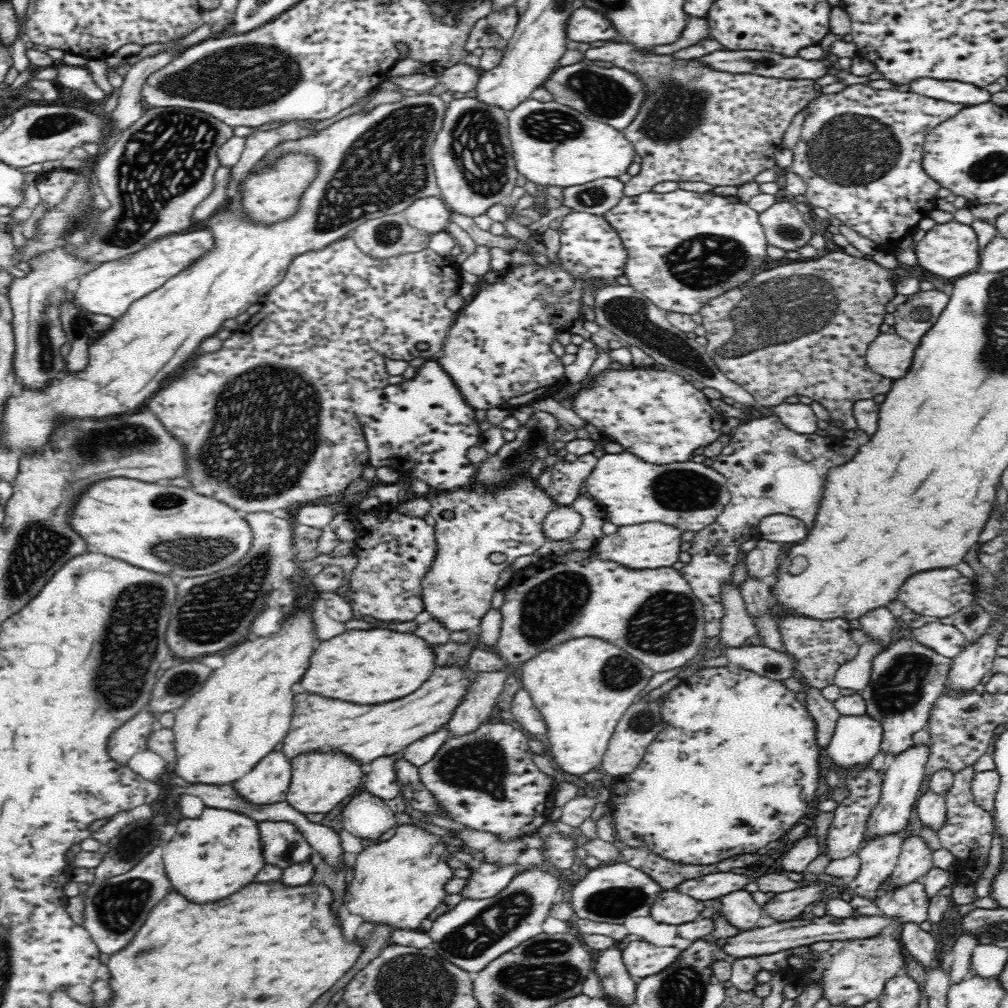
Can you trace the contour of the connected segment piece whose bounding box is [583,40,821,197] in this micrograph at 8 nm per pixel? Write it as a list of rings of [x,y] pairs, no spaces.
[[[617,40],[609,41],[600,47],[590,47],[583,54],[583,58],[590,61],[596,60],[608,60],[614,62],[614,66],[629,70],[630,73],[640,75],[640,79],[644,80],[644,83],[648,85],[648,91],[650,96],[646,97],[646,102],[642,104],[638,116],[634,118],[634,121],[623,130],[626,139],[634,145],[636,154],[640,157],[641,171],[638,175],[632,177],[625,183],[623,188],[624,197],[633,197],[643,192],[652,190],[652,186],[660,184],[660,182],[707,182],[712,186],[736,186],[739,188],[743,184],[754,182],[756,176],[764,170],[770,170],[776,168],[775,155],[783,149],[782,141],[786,130],[792,124],[795,116],[806,109],[806,106],[816,98],[821,96],[821,92],[818,90],[818,86],[815,84],[815,80],[810,79],[798,79],[798,80],[786,80],[784,78],[771,78],[764,76],[757,76],[756,74],[729,74],[728,72],[720,72],[718,70],[710,69],[698,61],[683,61],[670,57],[670,55],[642,55],[638,52],[638,49],[630,43],[617,42]]]

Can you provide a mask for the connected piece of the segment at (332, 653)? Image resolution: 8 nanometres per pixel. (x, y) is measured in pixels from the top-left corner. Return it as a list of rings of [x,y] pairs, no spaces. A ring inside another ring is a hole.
[[[388,628],[348,630],[315,646],[301,689],[326,698],[380,705],[420,689],[435,669],[433,647],[418,635]]]

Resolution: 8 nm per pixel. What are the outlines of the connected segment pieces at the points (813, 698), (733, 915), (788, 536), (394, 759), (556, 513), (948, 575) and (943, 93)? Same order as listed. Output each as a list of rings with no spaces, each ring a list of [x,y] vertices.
[[[810,687],[806,696],[806,708],[816,725],[817,743],[820,747],[827,747],[841,714],[832,702],[824,699],[820,690]]]
[[[745,889],[738,890],[719,898],[722,902],[721,912],[732,926],[742,931],[756,926],[758,918],[762,916],[761,907],[753,898],[752,893]]]
[[[787,514],[764,517],[758,525],[757,537],[772,542],[800,542],[808,536],[808,528],[799,518]]]
[[[403,753],[390,754],[376,758],[366,766],[363,787],[372,794],[385,800],[401,795],[401,786],[397,781],[395,764],[403,758]]]
[[[559,505],[544,519],[543,529],[552,541],[565,541],[580,530],[582,515],[571,505]]]
[[[950,567],[914,574],[900,588],[896,601],[902,603],[906,607],[906,611],[912,611],[921,616],[932,616],[940,620],[951,617],[951,614],[964,609],[964,606],[970,605],[974,599],[973,581]]]
[[[918,78],[911,84],[911,91],[928,98],[935,98],[963,107],[978,106],[991,101],[991,94],[985,87],[966,84],[959,80],[936,80],[934,78]]]

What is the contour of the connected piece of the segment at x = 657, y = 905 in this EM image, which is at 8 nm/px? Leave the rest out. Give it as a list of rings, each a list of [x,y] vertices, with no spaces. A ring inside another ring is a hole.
[[[677,889],[660,890],[650,906],[650,917],[664,924],[679,925],[699,918],[704,910],[704,901],[696,900]]]

